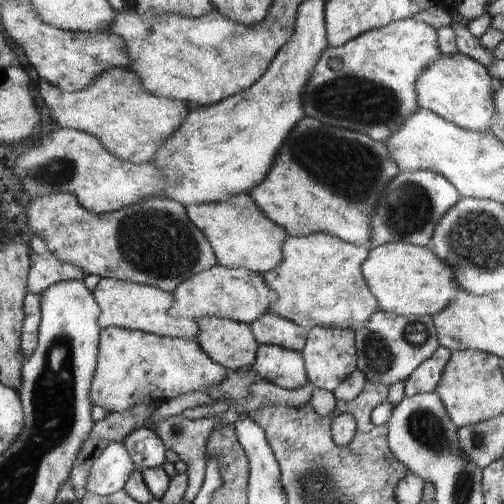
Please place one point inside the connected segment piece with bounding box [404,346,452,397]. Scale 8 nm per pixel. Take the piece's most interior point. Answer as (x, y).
(425, 378)

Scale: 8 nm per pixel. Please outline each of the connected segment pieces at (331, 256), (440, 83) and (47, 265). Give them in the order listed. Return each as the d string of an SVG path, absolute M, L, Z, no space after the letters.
M324 232L310 236L287 235L282 244L282 263L274 270L263 274L269 287L278 295L276 302L270 304L269 312L286 317L305 330L320 326L320 328L332 327L356 331L366 327L374 312L378 311L378 301L362 276L362 264L365 264L368 258L369 250L364 246L347 243L337 236Z
M464 53L442 54L436 62L426 66L417 81L418 106L466 130L489 130L494 119L493 97L493 78L488 69L478 59Z
M38 235L31 236L31 259L32 270L30 270L30 292L44 294L54 284L64 280L84 280L86 270L72 262L62 262L56 258L48 242L42 240Z

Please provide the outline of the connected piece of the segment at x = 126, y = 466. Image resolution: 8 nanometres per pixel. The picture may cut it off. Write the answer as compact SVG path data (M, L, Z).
M112 442L98 457L88 481L87 491L108 496L126 488L136 470L136 462L125 442Z

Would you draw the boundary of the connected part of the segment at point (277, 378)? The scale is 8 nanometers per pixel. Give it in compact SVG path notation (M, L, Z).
M261 344L252 368L258 376L282 389L296 390L309 380L304 354L275 345Z

